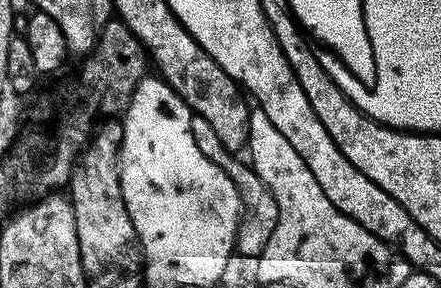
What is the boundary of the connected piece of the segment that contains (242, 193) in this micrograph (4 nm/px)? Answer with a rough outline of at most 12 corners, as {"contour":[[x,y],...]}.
{"contour":[[192,115],[190,133],[238,188],[235,253],[259,258],[278,224],[278,204],[247,161]]}

